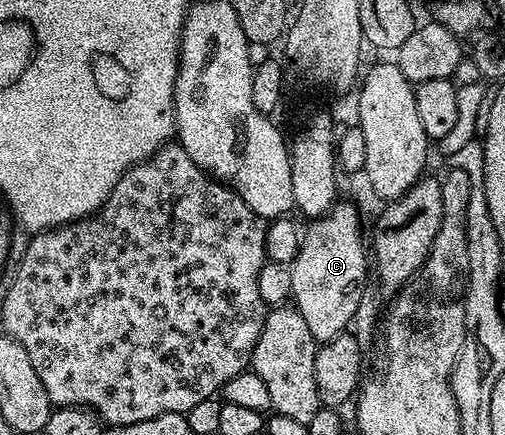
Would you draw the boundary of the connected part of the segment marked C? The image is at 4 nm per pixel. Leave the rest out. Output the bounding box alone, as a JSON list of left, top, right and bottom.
[289,202,368,342]

